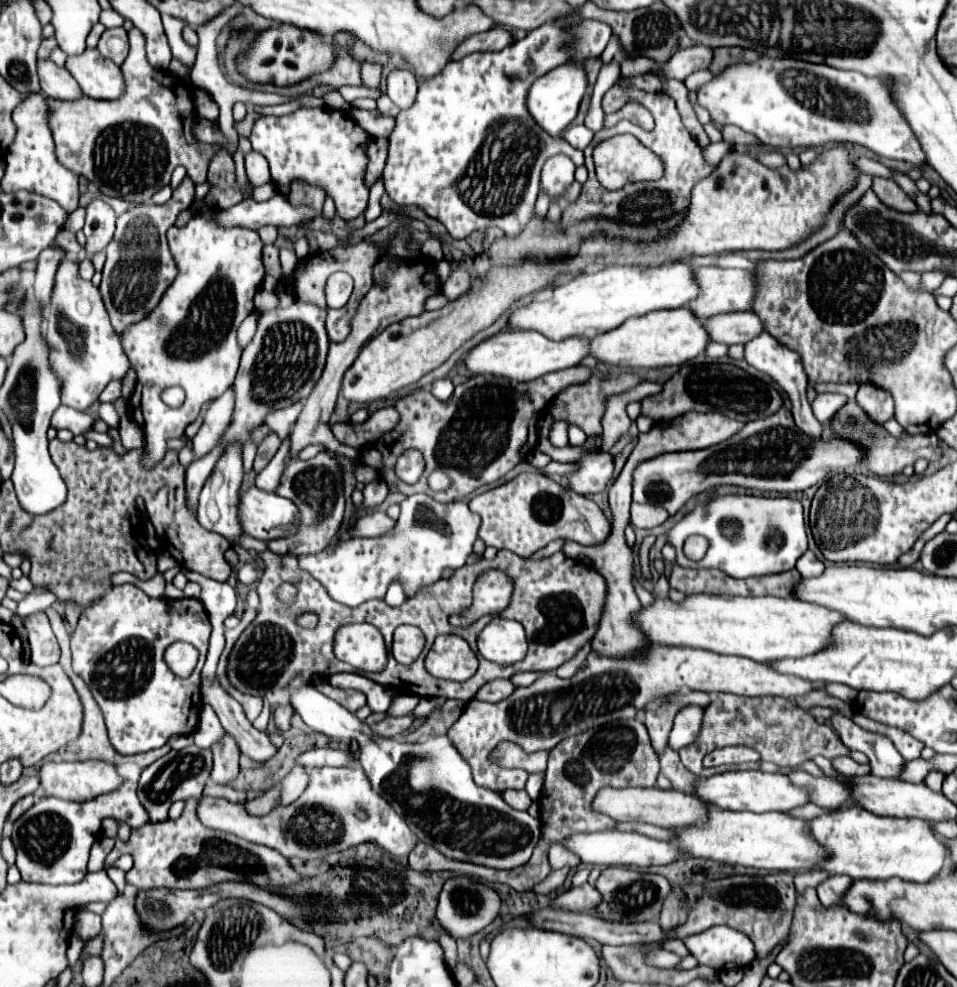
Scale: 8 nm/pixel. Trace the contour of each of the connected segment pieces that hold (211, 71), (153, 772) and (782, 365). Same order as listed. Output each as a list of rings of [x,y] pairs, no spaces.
[[[230,6],[230,10],[224,10],[224,14],[218,14],[218,18],[212,18],[210,22],[202,24],[196,28],[198,32],[198,38],[200,38],[200,44],[198,44],[198,54],[196,54],[196,62],[194,62],[194,68],[190,72],[190,80],[202,88],[202,90],[208,90],[208,94],[214,98],[214,102],[220,106],[220,118],[218,118],[218,124],[222,128],[222,132],[232,138],[232,142],[238,140],[236,136],[236,130],[234,130],[234,118],[232,118],[232,106],[234,102],[249,101],[254,105],[276,105],[284,104],[288,102],[294,102],[294,100],[300,100],[300,96],[281,96],[275,93],[264,93],[254,89],[236,87],[234,84],[228,84],[228,80],[224,78],[220,66],[218,66],[218,50],[216,50],[216,42],[218,42],[218,36],[220,32],[228,26],[228,22],[232,22],[238,14],[238,6]]]
[[[188,746],[182,750],[170,750],[166,756],[158,758],[154,764],[144,768],[138,782],[138,798],[152,822],[168,820],[168,808],[176,800],[198,798],[202,794],[204,782],[212,770],[212,754],[210,750],[202,750],[198,746]]]
[[[762,332],[760,336],[756,336],[752,342],[748,342],[744,346],[744,358],[750,366],[754,366],[756,370],[768,374],[788,396],[790,404],[792,404],[792,416],[794,416],[794,422],[796,426],[806,432],[808,436],[814,436],[818,438],[822,434],[822,424],[816,420],[814,412],[812,412],[812,406],[806,398],[806,384],[808,384],[808,378],[806,378],[806,372],[804,372],[804,366],[802,366],[802,358],[798,352],[794,350],[788,350],[786,346],[778,344],[776,338],[772,338],[768,332]]]

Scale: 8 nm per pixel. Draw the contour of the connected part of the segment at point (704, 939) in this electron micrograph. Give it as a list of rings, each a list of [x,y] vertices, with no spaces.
[[[714,926],[702,934],[686,936],[684,944],[698,964],[714,970],[744,968],[756,958],[752,940],[730,926]]]

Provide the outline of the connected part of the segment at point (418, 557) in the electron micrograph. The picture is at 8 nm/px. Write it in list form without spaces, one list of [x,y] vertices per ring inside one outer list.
[[[416,494],[404,498],[400,508],[402,512],[396,520],[396,528],[388,536],[350,538],[330,544],[320,554],[298,556],[300,570],[306,570],[322,582],[336,602],[356,608],[366,600],[384,598],[392,580],[402,580],[406,596],[412,596],[418,588],[434,584],[444,568],[466,564],[480,522],[480,518],[468,510],[468,504],[440,504],[426,494]]]

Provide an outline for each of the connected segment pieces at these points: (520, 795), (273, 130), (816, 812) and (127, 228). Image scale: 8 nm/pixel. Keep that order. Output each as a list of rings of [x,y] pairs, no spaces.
[[[506,790],[502,794],[502,798],[504,798],[506,804],[510,804],[516,810],[528,810],[528,806],[532,804],[532,800],[526,794],[526,790]]]
[[[300,108],[286,116],[262,116],[254,122],[250,142],[268,160],[272,180],[282,194],[288,194],[292,180],[302,178],[310,184],[320,184],[334,198],[340,218],[354,220],[366,210],[368,188],[364,186],[364,168],[370,136],[344,110]]]
[[[806,804],[806,806],[802,806],[802,808],[794,808],[794,810],[790,810],[790,814],[792,816],[800,816],[800,818],[818,818],[818,816],[822,816],[822,814],[828,814],[832,808],[822,808],[822,806],[816,806],[816,804]]]
[[[186,176],[166,204],[162,206],[140,204],[118,218],[114,238],[106,248],[106,264],[102,270],[102,284],[100,284],[102,302],[106,306],[106,312],[110,316],[116,334],[122,336],[126,326],[146,318],[150,310],[158,306],[162,294],[178,276],[178,266],[174,262],[174,256],[170,254],[166,232],[170,226],[174,226],[180,210],[186,210],[192,204],[192,200],[194,200],[194,182],[190,182],[190,178]]]

